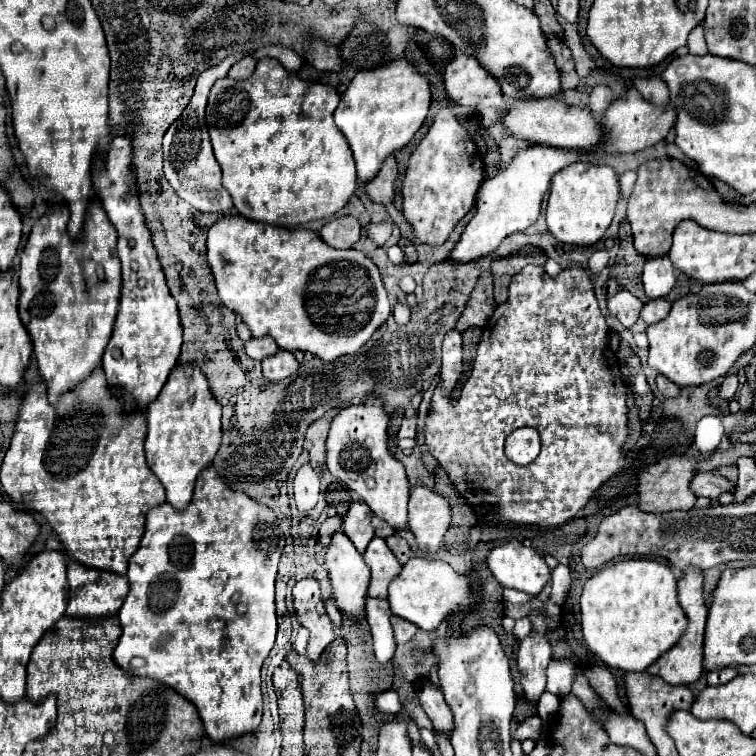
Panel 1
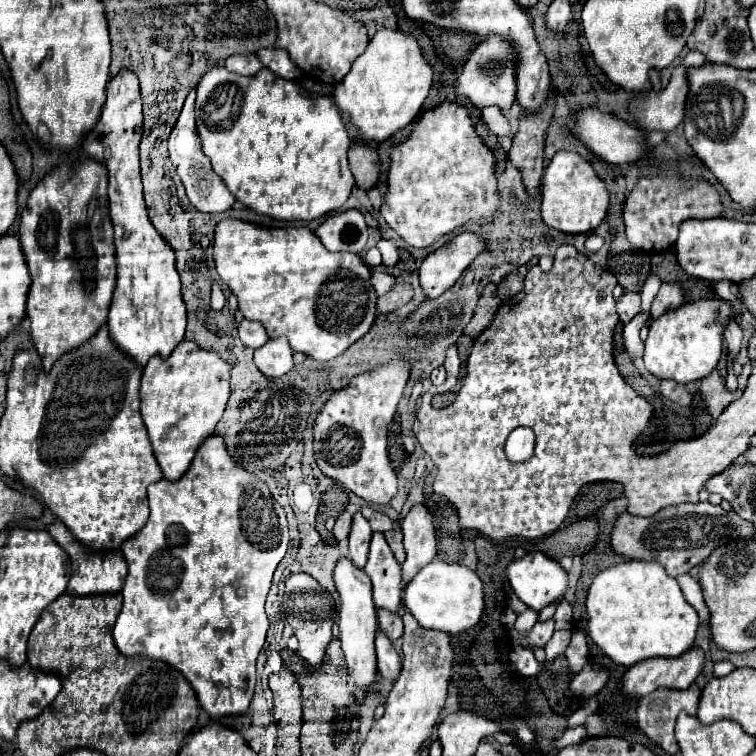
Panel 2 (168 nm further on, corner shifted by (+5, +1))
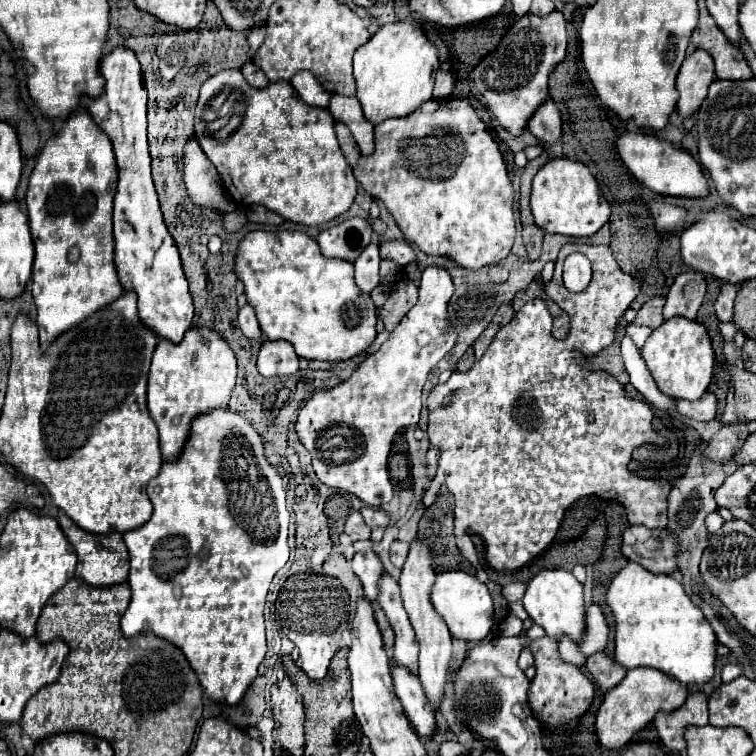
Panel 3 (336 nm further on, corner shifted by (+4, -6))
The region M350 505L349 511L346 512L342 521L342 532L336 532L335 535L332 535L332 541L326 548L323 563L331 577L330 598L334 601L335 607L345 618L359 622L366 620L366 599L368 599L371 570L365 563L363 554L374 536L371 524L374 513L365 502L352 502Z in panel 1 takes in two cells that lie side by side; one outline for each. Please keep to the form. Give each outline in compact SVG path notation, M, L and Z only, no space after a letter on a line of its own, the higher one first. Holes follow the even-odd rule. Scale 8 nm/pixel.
M352 502L350 505L349 511L346 512L342 521L342 533L351 539L356 551L364 554L374 536L371 524L374 513L365 502Z
M336 532L332 535L331 544L326 548L324 564L331 577L331 599L335 607L345 618L352 621L366 620L366 599L371 580L371 570L365 563L362 553L356 551L355 545L345 533Z

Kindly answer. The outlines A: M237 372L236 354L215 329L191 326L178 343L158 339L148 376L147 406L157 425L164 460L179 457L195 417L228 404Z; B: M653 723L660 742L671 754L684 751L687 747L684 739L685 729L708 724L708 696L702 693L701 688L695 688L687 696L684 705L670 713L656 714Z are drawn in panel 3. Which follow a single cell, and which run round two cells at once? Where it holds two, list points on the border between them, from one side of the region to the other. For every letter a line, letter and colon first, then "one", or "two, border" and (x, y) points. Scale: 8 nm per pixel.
A: one
B: one

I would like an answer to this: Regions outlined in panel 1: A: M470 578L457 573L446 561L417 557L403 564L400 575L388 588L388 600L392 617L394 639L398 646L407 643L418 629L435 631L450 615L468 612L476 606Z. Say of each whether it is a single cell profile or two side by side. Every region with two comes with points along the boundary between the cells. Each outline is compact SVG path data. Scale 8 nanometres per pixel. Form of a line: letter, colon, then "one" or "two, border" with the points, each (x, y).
A: two, border (392, 615), (395, 614), (404, 620), (408, 620), (418, 628)

